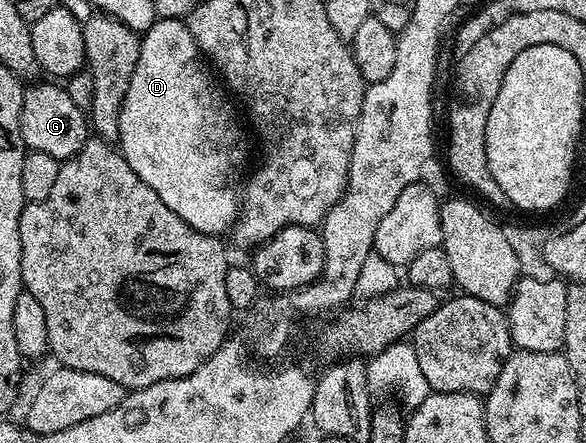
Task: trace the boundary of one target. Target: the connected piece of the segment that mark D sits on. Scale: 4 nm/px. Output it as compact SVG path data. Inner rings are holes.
M160 17L142 34L134 79L130 79L130 91L126 91L122 115L118 119L118 148L126 163L134 167L138 179L142 179L174 215L190 223L190 227L213 235L227 234L236 223L242 204L240 172L248 161L244 129L236 118L231 100L233 98L206 64L194 35L190 35L181 18Z

